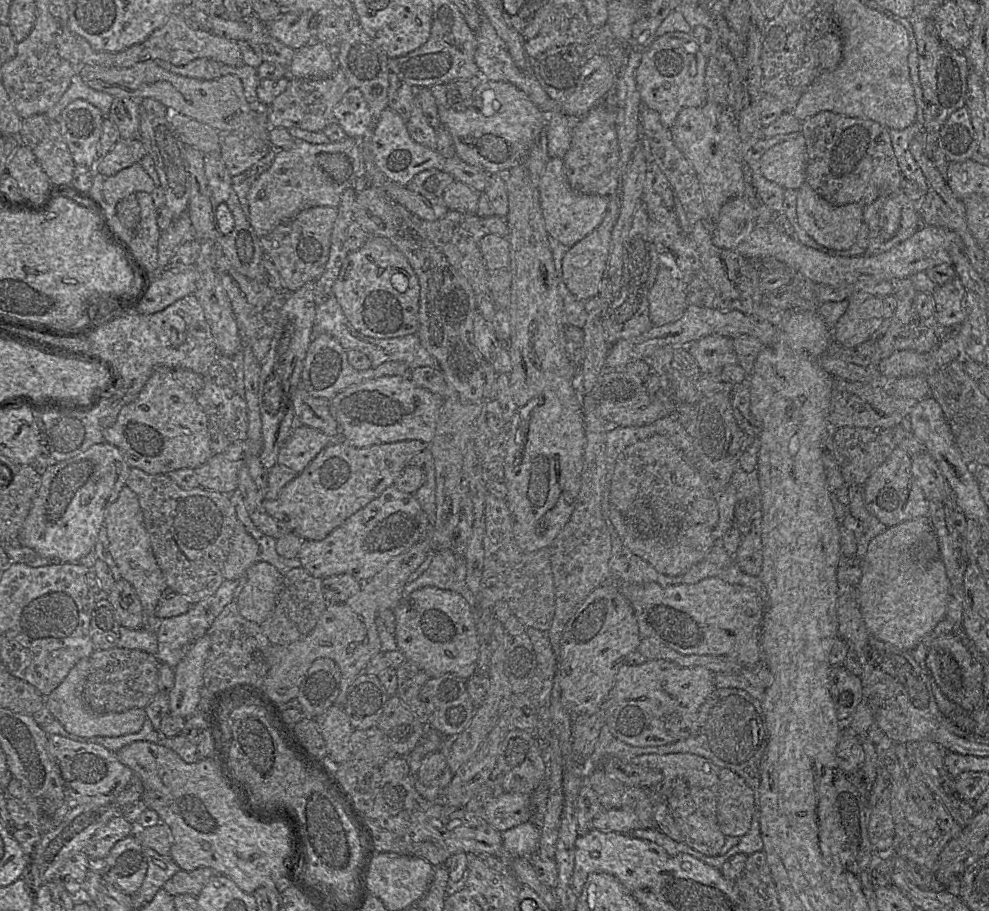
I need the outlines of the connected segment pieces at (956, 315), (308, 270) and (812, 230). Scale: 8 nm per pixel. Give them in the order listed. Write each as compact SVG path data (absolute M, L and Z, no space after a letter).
M956 276L933 293L935 310L933 322L943 329L954 329L967 316L966 288Z
M337 207L308 208L260 238L264 257L270 259L275 265L283 287L288 292L298 290L307 282L316 281L324 272L329 259L331 234L337 214Z
M807 182L797 189L796 214L799 225L816 243L830 249L847 250L856 241L863 222L863 205L834 205L817 194Z

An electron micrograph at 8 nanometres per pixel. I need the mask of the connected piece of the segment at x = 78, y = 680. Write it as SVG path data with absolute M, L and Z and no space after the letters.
M89 657L82 658L70 670L66 678L44 699L44 705L64 729L76 736L90 737L119 737L137 733L147 719L145 709L134 708L122 713L95 714L83 701L83 687L89 669Z

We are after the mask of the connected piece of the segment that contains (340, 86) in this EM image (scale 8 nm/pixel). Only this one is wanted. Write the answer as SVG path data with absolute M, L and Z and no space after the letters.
M339 67L327 78L290 78L286 90L277 96L268 107L270 127L298 128L310 132L322 132L334 122L334 108L350 89L348 80Z

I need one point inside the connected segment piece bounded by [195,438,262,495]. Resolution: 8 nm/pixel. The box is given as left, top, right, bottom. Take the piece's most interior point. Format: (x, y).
(219, 473)

